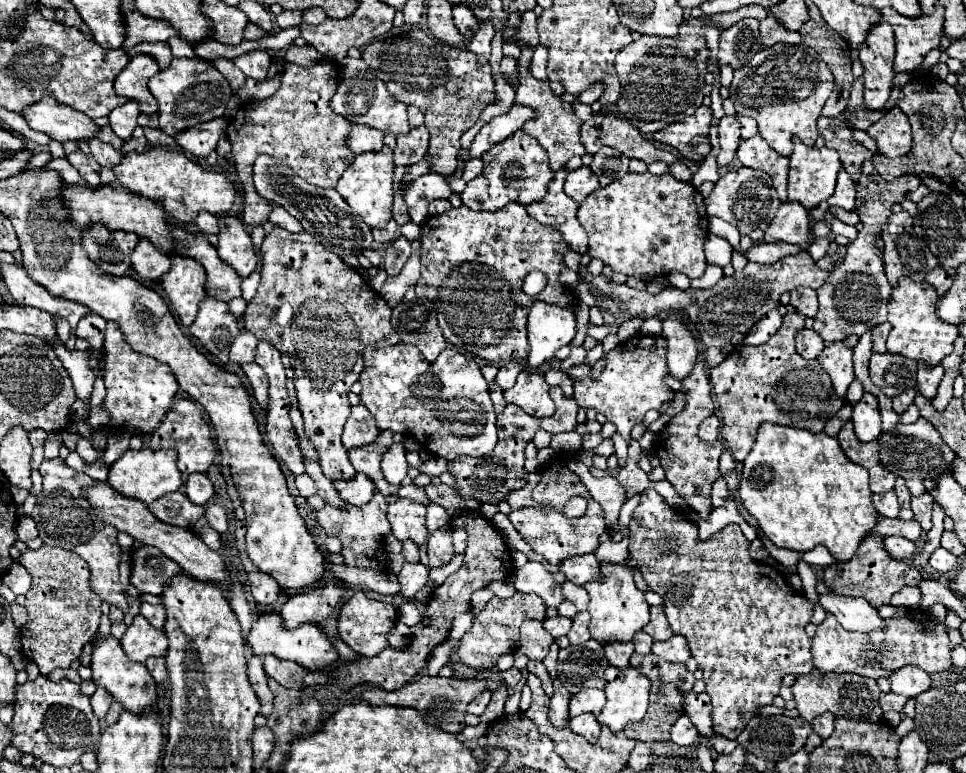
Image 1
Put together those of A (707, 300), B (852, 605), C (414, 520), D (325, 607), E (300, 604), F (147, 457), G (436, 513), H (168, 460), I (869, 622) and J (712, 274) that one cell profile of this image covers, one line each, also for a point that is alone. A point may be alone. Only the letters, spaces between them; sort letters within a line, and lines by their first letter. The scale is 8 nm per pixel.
A
B I
C
D E
F H
G
J

